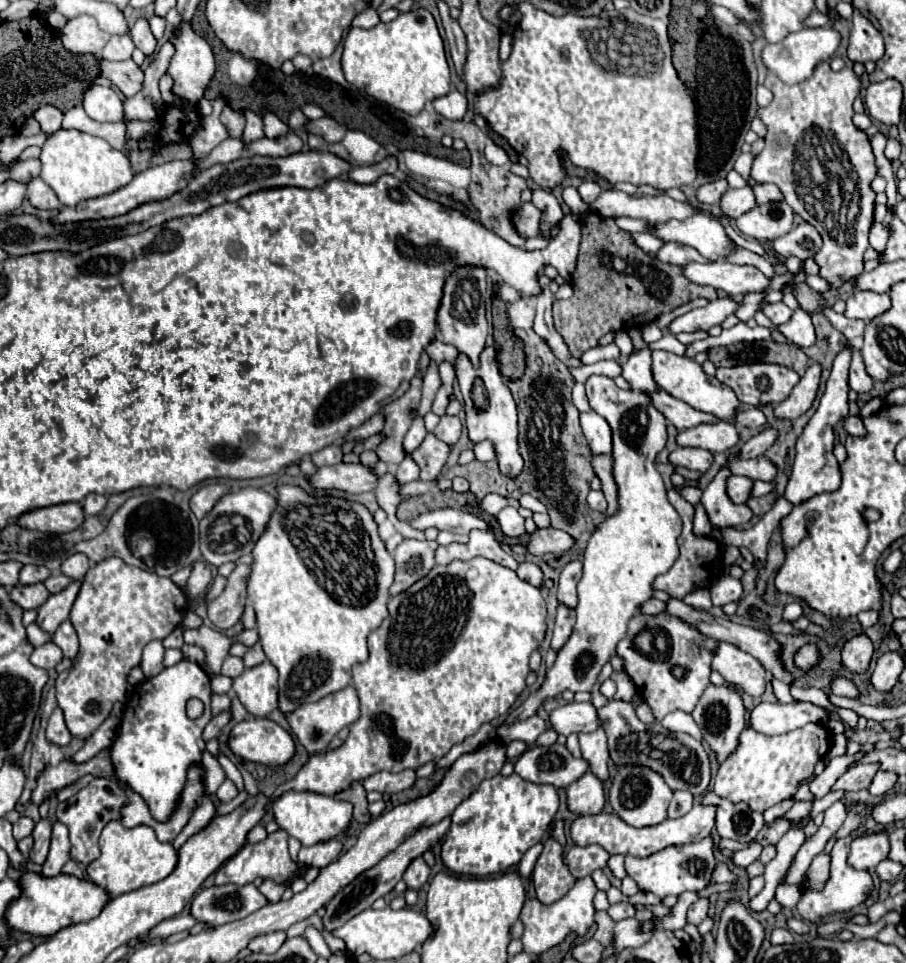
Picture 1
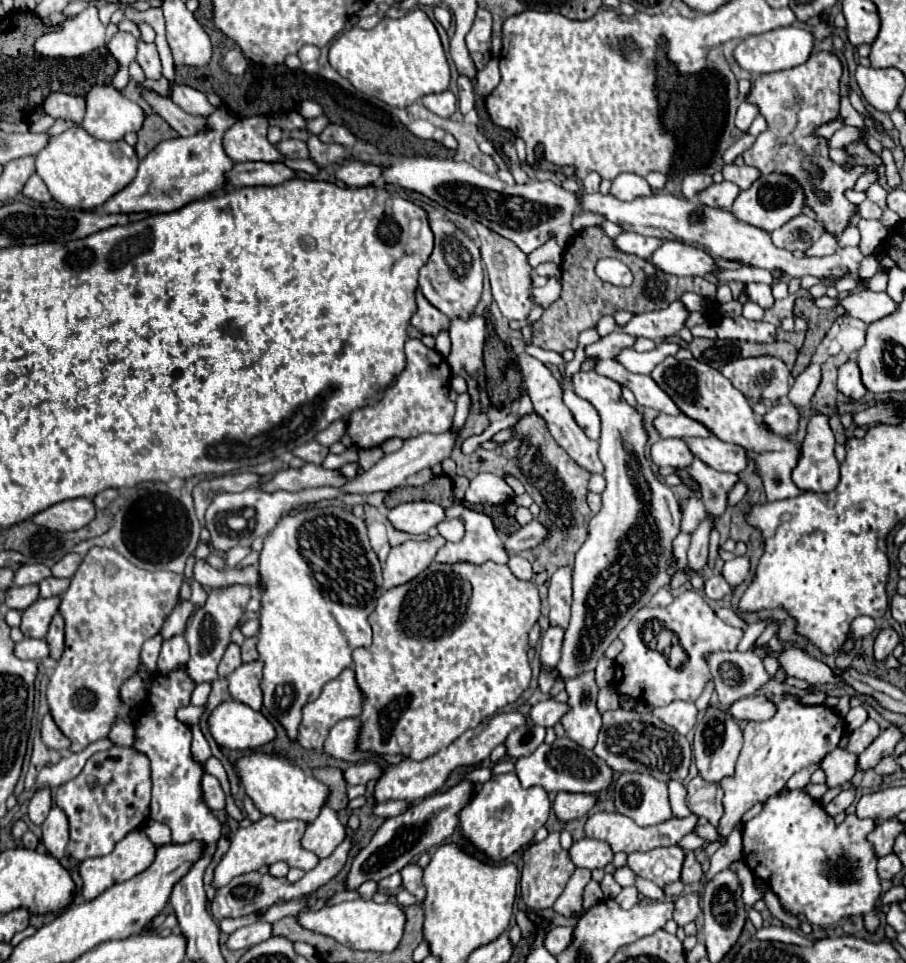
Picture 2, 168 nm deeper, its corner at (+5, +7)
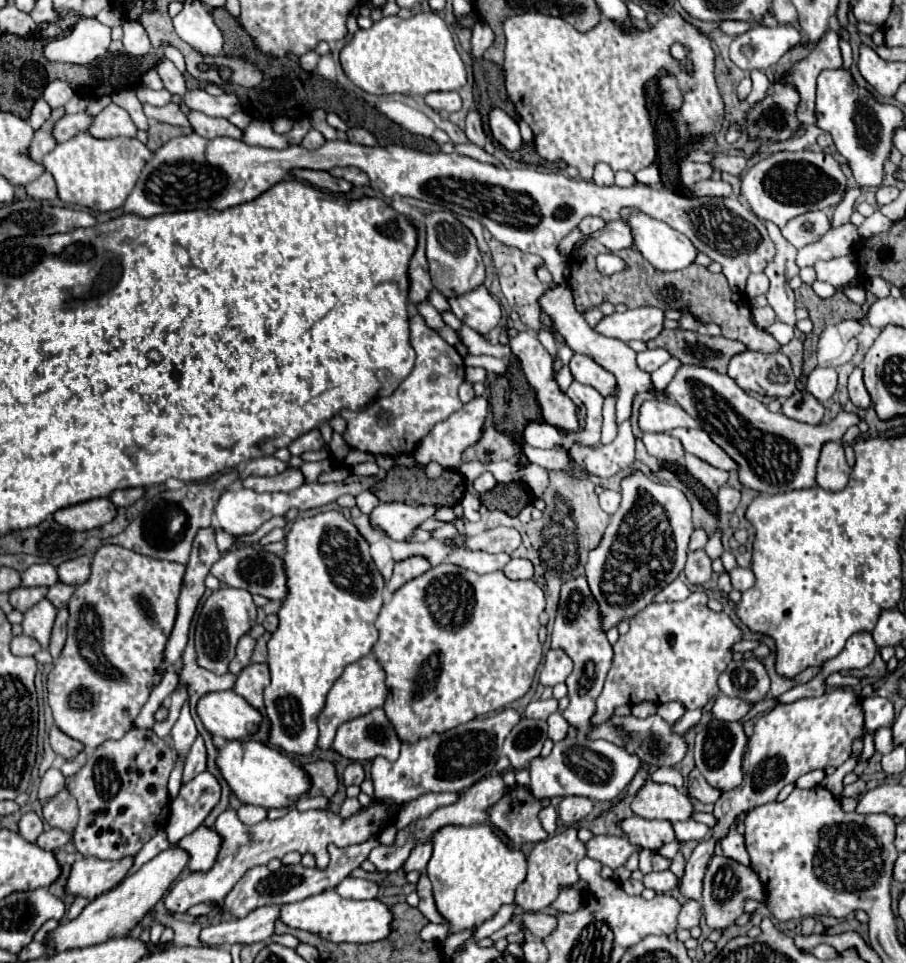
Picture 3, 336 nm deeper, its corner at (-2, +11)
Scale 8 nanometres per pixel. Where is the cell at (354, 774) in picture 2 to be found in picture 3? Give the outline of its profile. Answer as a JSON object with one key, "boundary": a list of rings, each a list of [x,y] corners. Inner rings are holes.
{"boundary":[[[349,763],[347,769],[343,771],[343,783],[349,787],[349,785],[361,785],[361,781],[365,779],[365,773],[363,773],[363,767],[361,763]]]}

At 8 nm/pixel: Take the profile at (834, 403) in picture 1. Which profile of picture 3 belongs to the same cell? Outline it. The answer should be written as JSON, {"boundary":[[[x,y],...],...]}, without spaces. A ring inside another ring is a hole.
{"boundary":[[[827,443],[817,465],[817,485],[825,491],[841,491],[849,481],[851,467],[845,461],[841,443]]]}

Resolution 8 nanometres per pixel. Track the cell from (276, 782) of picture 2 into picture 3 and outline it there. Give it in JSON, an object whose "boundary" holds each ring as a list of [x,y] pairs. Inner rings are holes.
{"boundary":[[[227,741],[217,747],[217,769],[223,779],[229,783],[231,791],[237,795],[241,803],[259,805],[265,809],[287,807],[293,805],[299,795],[307,793],[307,777],[303,777],[303,769],[295,765],[287,755],[279,749],[273,749],[259,741]]]}

